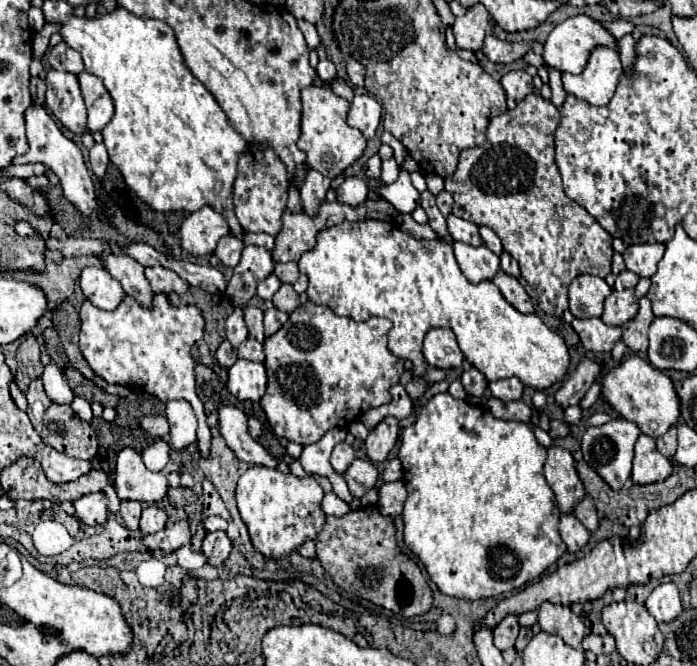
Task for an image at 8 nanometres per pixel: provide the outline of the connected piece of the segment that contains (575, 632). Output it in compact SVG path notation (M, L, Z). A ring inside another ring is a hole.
M542 603L538 609L538 625L544 633L558 635L562 641L570 647L580 647L580 641L588 635L586 625L570 611L566 605L554 605L554 603Z

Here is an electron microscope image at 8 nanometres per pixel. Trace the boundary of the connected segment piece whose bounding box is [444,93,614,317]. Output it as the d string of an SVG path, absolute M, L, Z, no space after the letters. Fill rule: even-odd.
M532 93L530 97L526 97L524 101L520 101L516 105L516 109L504 113L504 115L498 115L498 117L492 117L490 119L490 125L488 125L488 133L486 133L486 143L480 145L480 147L474 147L474 149L466 149L460 153L460 161L458 161L458 169L452 177L446 177L444 183L446 183L446 191L454 197L454 209L452 213L460 219L466 219L466 221L472 221L476 225L484 225L484 227L490 227L502 241L504 245L504 251L510 253L518 263L520 263L520 271L522 271L522 279L532 287L534 291L534 297L538 301L538 307L544 311L544 313L550 313L550 315L562 315L566 309L568 309L568 287L572 283L574 277L582 275L582 273L590 273L590 275L598 275L598 277L606 277L610 273L610 261L612 261L612 235L584 209L580 207L576 201L568 199L566 193L564 193L564 187L562 187L562 177L560 177L560 171L556 167L556 161L554 161L554 131L556 131L556 125L560 125L560 111L546 99L542 99L540 95Z

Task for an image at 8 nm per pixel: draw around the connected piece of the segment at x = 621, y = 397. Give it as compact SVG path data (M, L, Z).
M640 357L624 359L608 371L608 375L602 379L602 399L610 403L624 419L636 423L642 433L654 439L664 435L680 421L680 397L672 379Z

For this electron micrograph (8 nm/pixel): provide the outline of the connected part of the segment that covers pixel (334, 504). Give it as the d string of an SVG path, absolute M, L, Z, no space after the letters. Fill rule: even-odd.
M326 493L324 501L322 501L322 511L326 515L334 515L334 517L342 517L350 511L350 505L344 503L342 499L338 499L334 493Z

